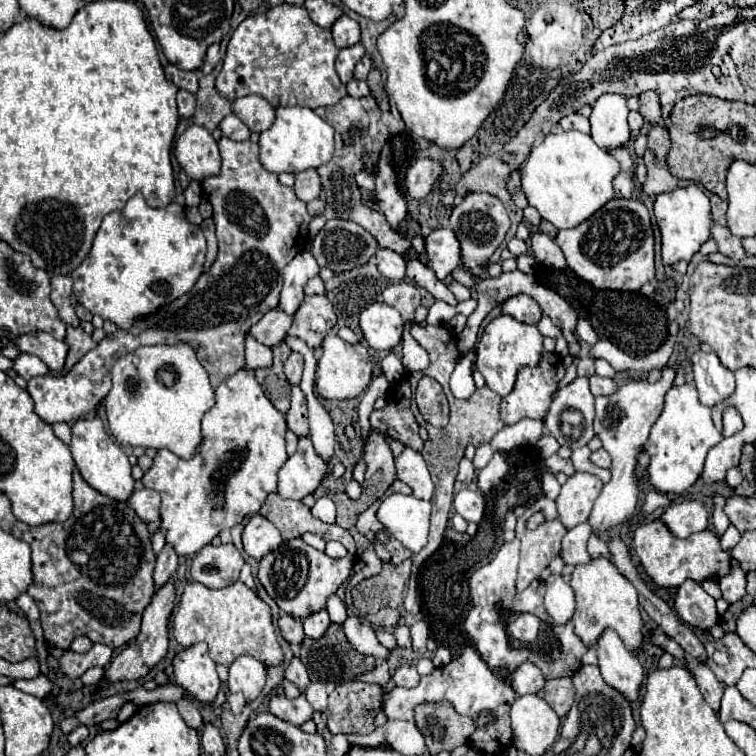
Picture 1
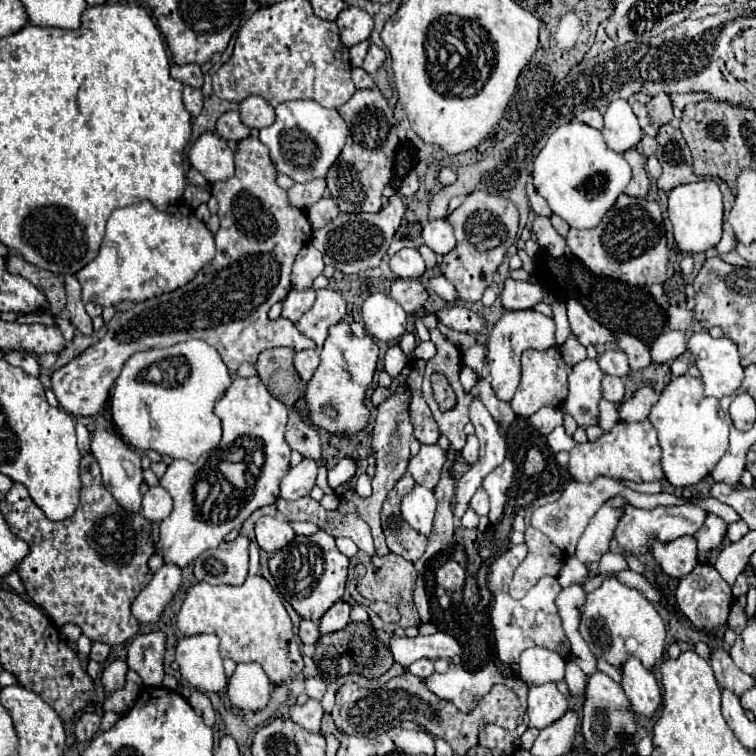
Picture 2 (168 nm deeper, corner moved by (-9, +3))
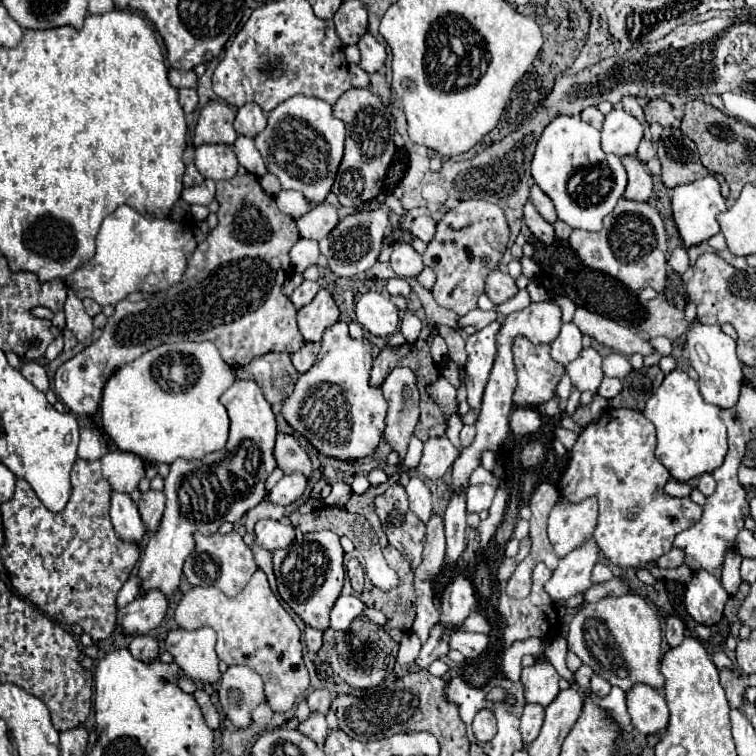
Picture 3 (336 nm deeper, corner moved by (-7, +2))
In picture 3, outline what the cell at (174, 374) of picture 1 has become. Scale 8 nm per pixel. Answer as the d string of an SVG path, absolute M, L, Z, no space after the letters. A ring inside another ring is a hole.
M211 341L171 343L145 351L133 363L117 369L103 389L101 419L103 429L121 451L129 451L147 463L173 463L175 459L203 459L211 451L219 451L227 443L229 417L219 403L223 391L235 381L233 369L221 359ZM167 353L189 353L197 359L201 373L197 381L179 393L169 393L159 387L151 375L151 365Z

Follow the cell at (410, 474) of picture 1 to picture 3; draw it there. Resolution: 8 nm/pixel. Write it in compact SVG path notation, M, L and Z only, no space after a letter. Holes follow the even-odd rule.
M447 437L429 439L423 447L423 457L417 465L417 473L421 473L425 479L437 481L451 469L457 457L459 453Z

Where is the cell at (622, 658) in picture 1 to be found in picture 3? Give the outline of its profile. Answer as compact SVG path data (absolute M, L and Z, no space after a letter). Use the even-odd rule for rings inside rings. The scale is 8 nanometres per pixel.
M637 683L627 693L627 709L629 709L635 729L641 735L657 733L667 727L669 709L667 709L661 689L653 689L649 685Z

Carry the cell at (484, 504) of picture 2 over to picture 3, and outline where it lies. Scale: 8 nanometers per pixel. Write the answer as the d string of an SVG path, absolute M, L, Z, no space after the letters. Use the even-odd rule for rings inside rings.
M469 485L467 487L467 513L481 513L491 507L493 501L491 485Z

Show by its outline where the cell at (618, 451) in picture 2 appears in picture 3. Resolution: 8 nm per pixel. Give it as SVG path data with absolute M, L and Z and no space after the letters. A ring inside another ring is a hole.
M607 409L597 423L583 429L577 443L569 453L569 465L559 481L561 495L571 501L583 501L587 497L599 499L599 521L595 529L595 541L601 553L615 565L625 569L641 569L649 561L657 561L673 547L677 533L695 525L701 519L701 507L689 497L677 499L663 493L663 485L671 479L669 471L655 457L655 425L643 417L643 413L633 409Z

